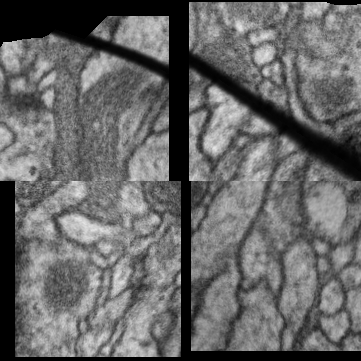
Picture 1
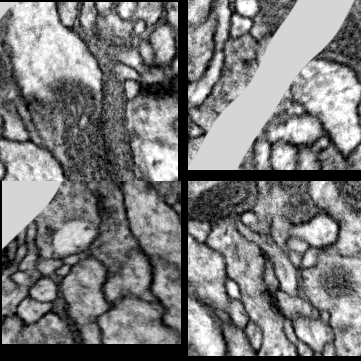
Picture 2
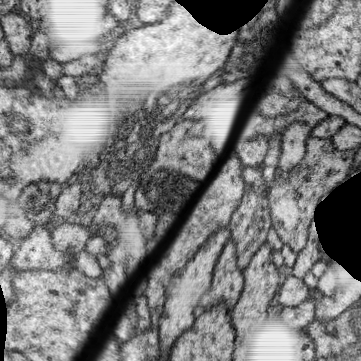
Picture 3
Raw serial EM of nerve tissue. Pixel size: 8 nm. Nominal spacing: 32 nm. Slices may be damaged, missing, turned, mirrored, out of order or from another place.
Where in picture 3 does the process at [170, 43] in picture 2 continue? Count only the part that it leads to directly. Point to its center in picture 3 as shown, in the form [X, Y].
[19, 32]

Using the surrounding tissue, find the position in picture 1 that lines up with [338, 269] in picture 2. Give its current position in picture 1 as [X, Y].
[63, 268]

